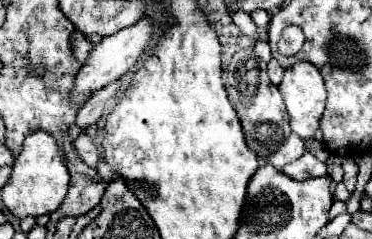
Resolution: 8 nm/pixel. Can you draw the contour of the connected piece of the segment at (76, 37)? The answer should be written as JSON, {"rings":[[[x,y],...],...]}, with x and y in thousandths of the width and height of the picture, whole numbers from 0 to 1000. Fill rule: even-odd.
{"rings":[[[202,130],[196,138],[196,222],[202,222],[202,247],[212,264],[228,264],[228,247],[234,247],[245,205],[250,205],[250,188],[239,172],[228,172],[228,155],[212,130]]]}

